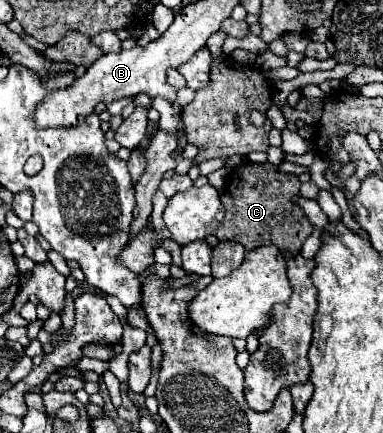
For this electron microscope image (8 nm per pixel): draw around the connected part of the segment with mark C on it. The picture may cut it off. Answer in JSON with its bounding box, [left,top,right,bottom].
[215,163,313,257]

